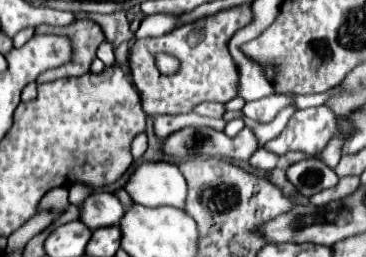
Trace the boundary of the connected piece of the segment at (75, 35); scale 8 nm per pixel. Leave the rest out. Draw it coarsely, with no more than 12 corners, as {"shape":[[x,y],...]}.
{"shape":[[79,19],[69,27],[39,25],[35,35],[67,37],[73,45],[69,63],[41,73],[37,83],[87,73],[101,27]]}

